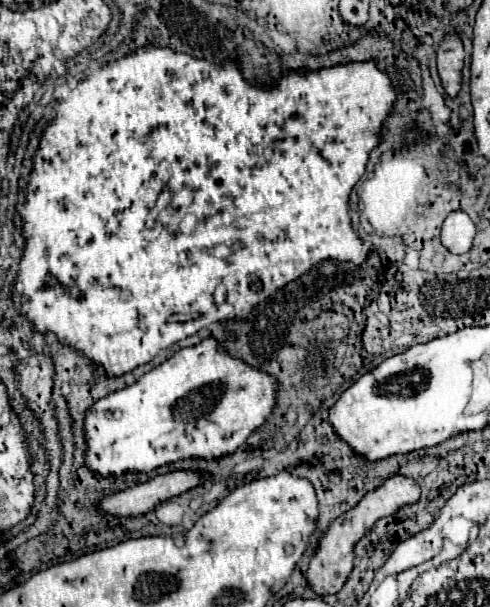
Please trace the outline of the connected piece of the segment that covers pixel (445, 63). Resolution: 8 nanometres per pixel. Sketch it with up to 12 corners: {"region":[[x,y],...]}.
{"region":[[446,36],[436,50],[436,66],[450,98],[460,92],[464,48]]}

